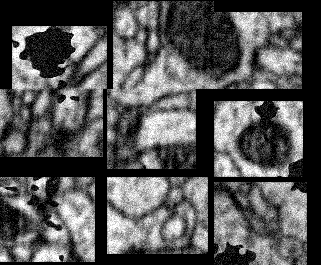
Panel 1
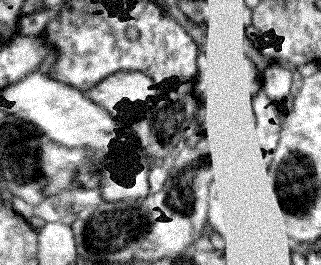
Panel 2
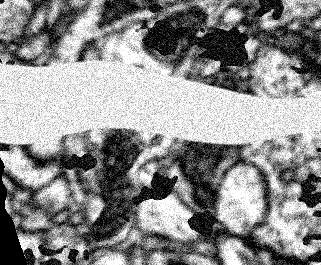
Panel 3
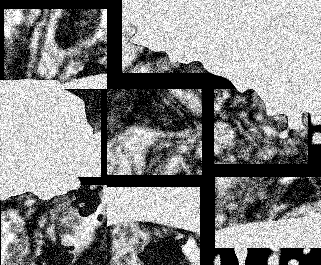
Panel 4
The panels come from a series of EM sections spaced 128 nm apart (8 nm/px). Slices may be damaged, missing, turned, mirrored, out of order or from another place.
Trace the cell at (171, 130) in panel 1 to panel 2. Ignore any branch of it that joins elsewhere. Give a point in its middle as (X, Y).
(36, 98)

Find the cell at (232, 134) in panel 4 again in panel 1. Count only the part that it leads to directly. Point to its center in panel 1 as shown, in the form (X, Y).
(78, 36)

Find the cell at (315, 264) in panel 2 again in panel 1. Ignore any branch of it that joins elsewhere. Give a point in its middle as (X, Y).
(291, 62)

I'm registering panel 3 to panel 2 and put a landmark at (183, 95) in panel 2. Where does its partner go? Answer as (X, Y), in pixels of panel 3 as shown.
(233, 78)

